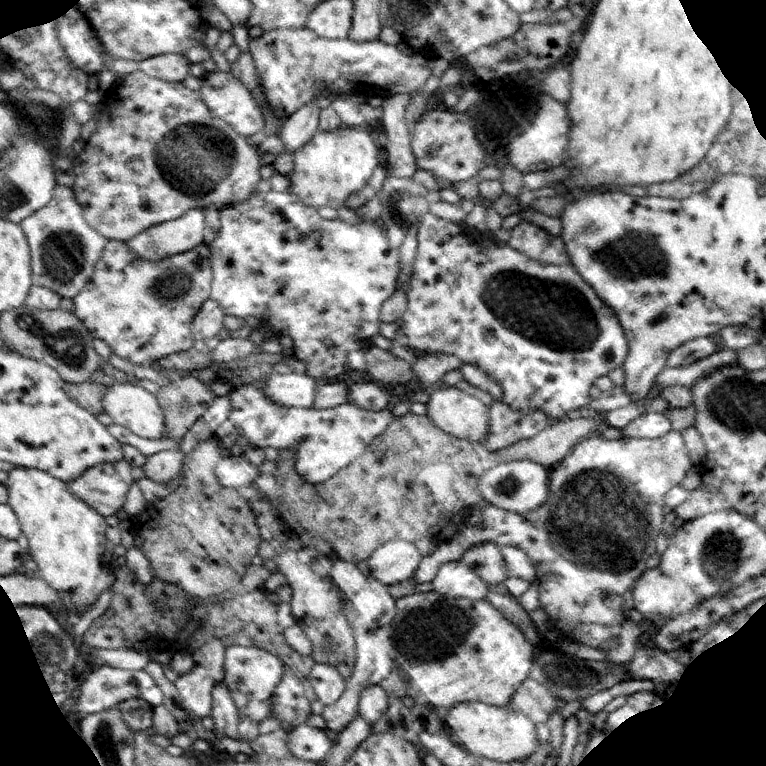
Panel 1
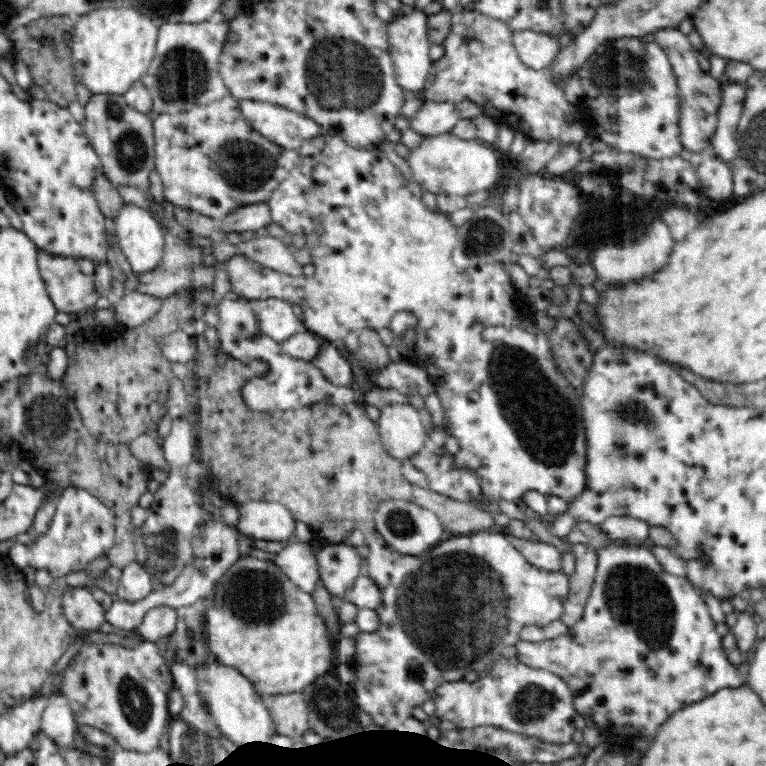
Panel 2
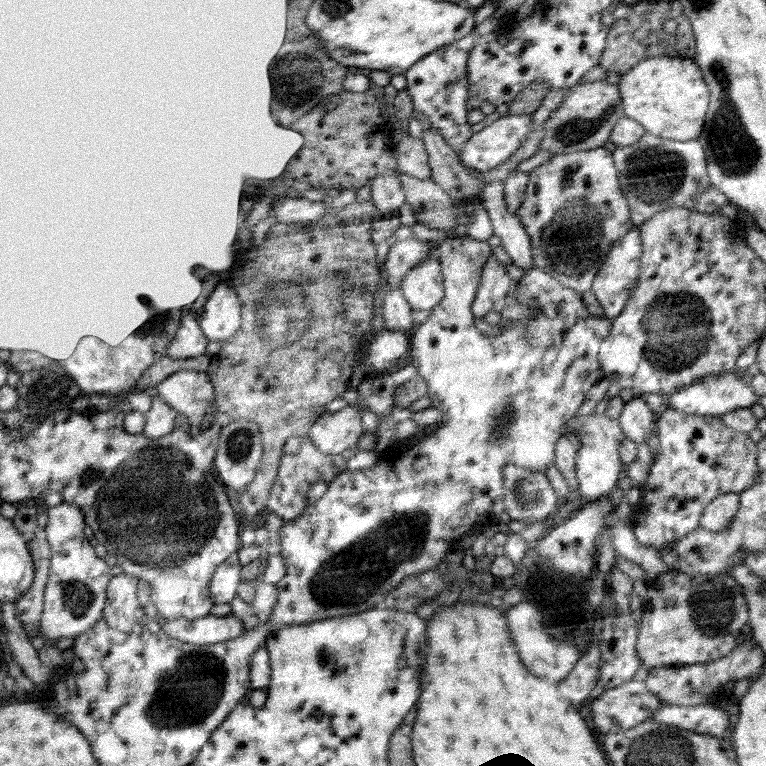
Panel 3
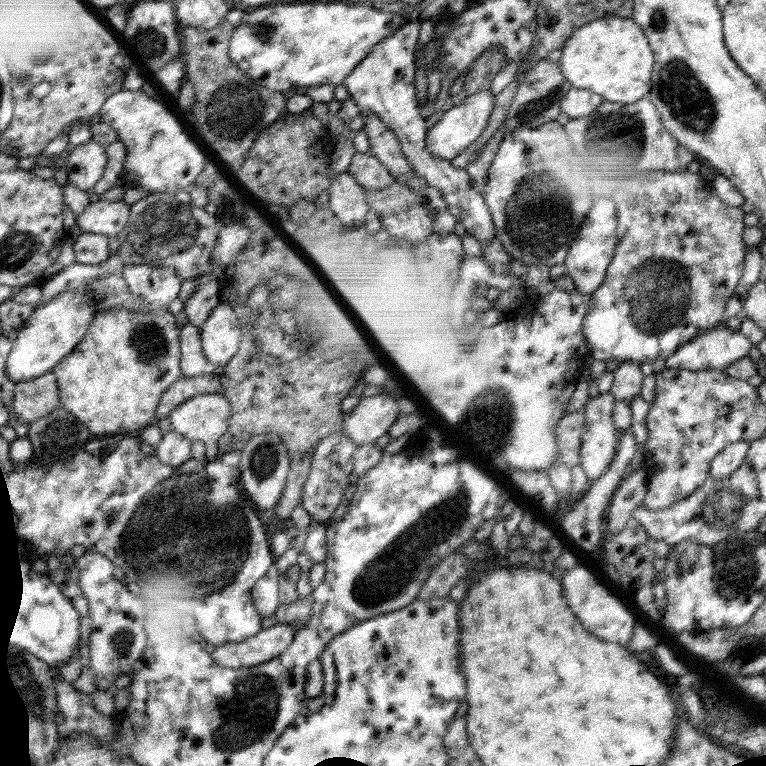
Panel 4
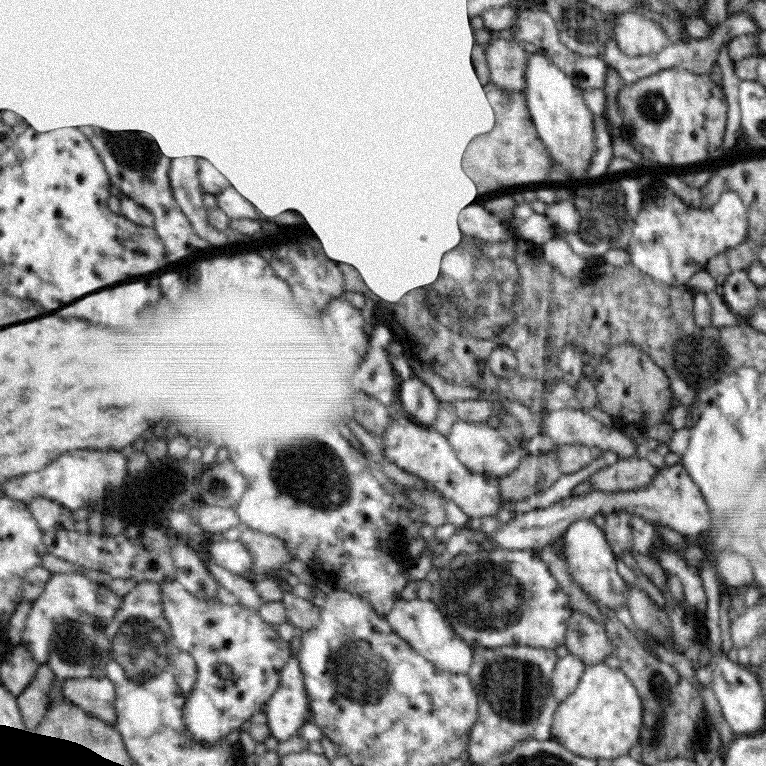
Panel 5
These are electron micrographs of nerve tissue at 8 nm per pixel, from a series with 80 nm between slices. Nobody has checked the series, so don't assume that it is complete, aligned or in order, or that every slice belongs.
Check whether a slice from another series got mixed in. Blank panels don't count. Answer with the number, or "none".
none

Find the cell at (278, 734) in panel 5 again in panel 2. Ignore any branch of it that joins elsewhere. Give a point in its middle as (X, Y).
(409, 43)

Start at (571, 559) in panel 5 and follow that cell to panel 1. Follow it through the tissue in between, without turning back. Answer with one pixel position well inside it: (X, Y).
(129, 406)

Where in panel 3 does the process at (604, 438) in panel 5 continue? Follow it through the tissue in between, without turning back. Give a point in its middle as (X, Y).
(387, 193)

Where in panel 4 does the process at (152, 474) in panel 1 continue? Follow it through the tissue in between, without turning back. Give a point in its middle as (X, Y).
(372, 174)

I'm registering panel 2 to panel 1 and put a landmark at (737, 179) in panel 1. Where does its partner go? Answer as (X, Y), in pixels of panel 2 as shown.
(765, 415)

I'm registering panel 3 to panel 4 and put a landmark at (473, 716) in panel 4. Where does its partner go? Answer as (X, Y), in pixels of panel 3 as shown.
(414, 730)

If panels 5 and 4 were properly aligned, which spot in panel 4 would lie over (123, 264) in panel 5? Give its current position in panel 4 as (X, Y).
(369, 670)

